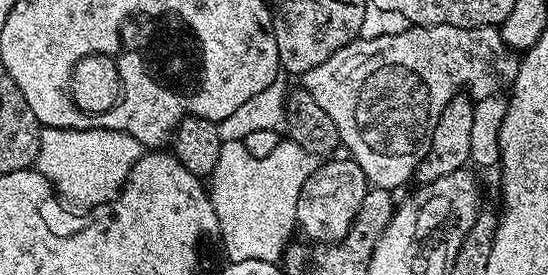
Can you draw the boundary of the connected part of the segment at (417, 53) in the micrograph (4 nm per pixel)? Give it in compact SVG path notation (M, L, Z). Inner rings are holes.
M410 25L397 35L353 39L338 49L334 57L326 57L322 65L314 65L314 69L304 74L302 87L318 101L322 113L334 121L343 150L348 150L345 152L360 166L362 173L366 173L369 184L395 192L396 187L415 176L422 157L428 152L434 125L438 125L438 117L451 99L461 89L466 89L476 101L507 92L518 77L520 61L521 56L502 41L499 26Z

